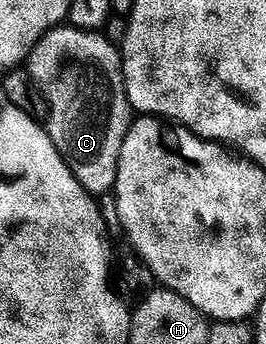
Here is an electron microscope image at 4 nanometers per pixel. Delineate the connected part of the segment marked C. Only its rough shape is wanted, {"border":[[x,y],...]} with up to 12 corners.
{"border":[[59,24],[30,49],[72,176],[111,193],[132,121],[119,47]]}

